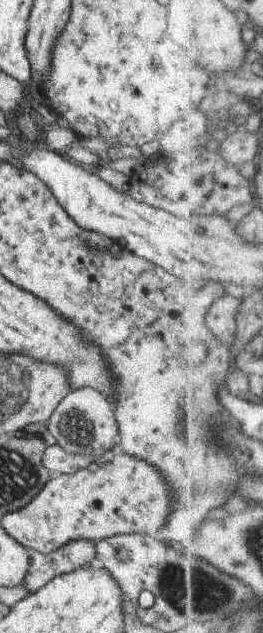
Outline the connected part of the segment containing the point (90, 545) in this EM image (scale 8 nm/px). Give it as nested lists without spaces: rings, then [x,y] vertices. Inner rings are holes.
[[[80,538],[47,554],[28,549],[29,566],[20,584],[31,594],[53,577],[95,562],[95,543]]]

